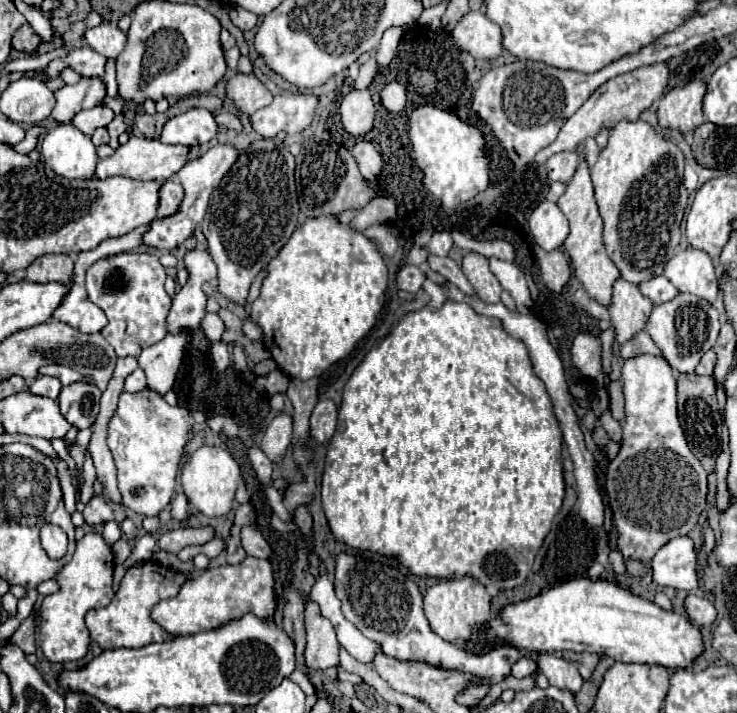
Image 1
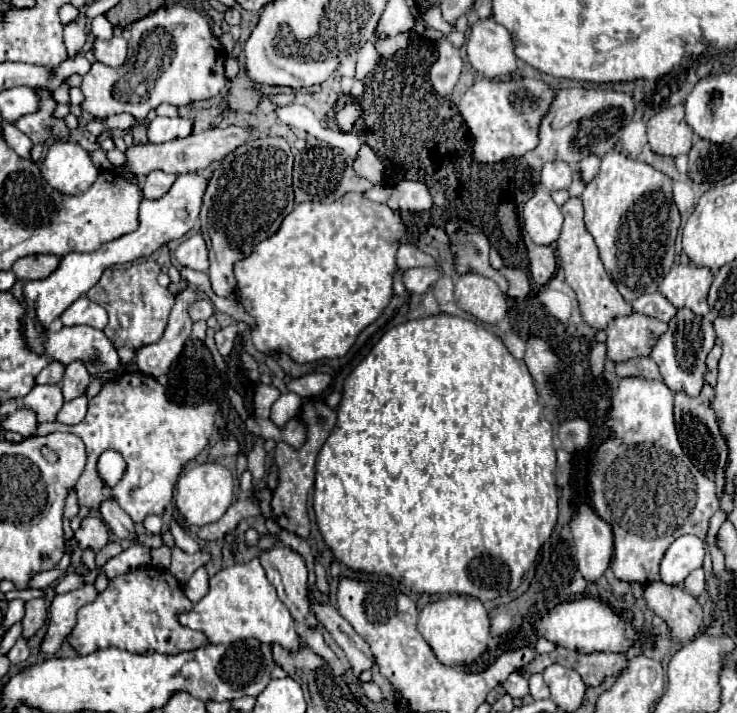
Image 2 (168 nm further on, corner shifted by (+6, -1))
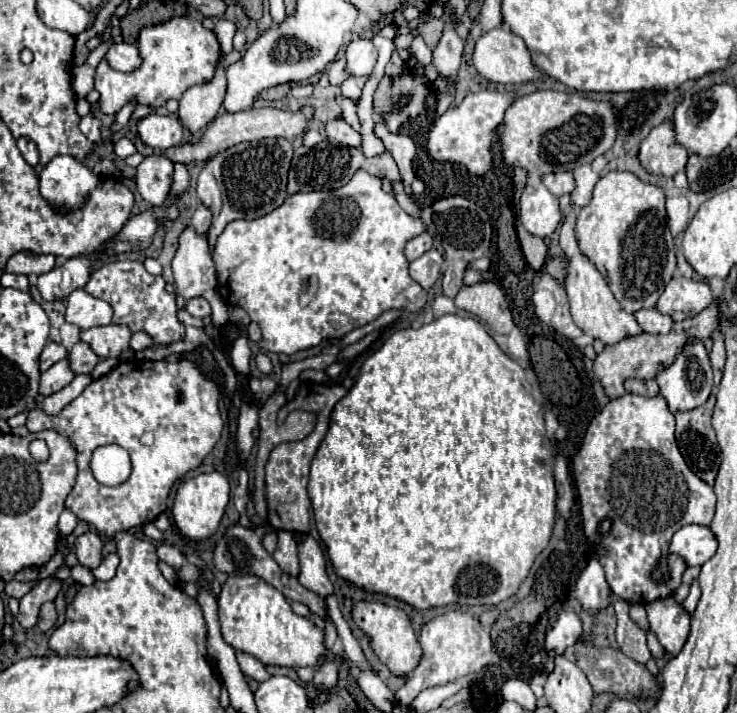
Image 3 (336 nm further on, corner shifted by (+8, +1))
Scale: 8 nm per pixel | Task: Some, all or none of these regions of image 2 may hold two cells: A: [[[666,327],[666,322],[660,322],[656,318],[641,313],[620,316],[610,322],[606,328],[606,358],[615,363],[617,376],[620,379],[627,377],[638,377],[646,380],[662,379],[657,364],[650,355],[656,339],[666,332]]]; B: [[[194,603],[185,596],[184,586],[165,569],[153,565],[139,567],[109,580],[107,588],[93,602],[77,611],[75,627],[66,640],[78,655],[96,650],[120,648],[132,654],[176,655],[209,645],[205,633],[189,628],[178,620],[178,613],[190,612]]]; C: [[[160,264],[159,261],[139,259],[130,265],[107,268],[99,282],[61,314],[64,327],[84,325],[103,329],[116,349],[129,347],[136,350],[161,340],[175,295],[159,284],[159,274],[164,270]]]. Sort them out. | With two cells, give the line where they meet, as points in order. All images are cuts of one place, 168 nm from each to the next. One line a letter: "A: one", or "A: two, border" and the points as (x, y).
A: two, border (649, 357), (634, 356), (620, 361), (616, 365)
B: one
C: two, border (85, 297), (98, 303), (105, 310), (107, 323), (103, 329)

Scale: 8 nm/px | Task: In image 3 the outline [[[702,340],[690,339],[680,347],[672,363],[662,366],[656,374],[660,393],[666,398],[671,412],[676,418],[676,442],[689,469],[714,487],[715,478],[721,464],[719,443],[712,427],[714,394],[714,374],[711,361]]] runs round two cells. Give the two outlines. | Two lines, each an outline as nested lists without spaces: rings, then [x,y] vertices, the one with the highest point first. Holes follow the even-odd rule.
[[[690,339],[680,347],[672,363],[662,366],[656,374],[656,382],[660,393],[666,398],[671,412],[692,410],[703,405],[714,393],[714,374],[711,361],[702,340]]]
[[[713,393],[703,405],[692,408],[692,410],[675,413],[675,436],[679,451],[681,451],[689,469],[712,487],[714,487],[715,478],[721,464],[719,443],[717,443],[716,435],[712,427],[712,413],[715,403],[716,395]]]

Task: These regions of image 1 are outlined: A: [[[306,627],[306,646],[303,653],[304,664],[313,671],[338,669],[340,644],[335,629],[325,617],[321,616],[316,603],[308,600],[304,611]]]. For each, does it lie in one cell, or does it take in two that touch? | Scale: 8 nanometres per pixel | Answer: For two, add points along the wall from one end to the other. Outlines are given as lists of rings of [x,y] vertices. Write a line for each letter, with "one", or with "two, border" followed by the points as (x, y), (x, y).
A: one

